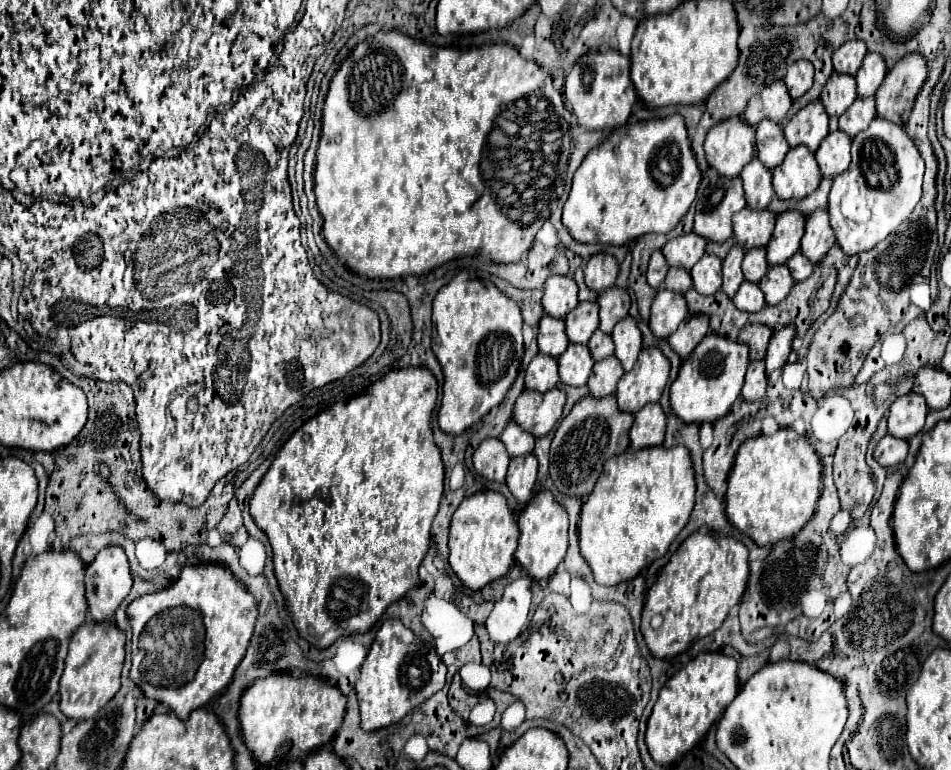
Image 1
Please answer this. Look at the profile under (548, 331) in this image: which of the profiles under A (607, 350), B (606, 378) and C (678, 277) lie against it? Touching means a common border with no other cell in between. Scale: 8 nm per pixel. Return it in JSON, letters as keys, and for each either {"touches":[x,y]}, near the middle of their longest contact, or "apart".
{"A":"apart","B":"apart","C":"apart"}

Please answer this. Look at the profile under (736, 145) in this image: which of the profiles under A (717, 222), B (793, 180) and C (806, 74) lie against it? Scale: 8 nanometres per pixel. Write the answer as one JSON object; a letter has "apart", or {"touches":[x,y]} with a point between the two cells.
{"A":{"touches":[729,177]},"B":"apart","C":"apart"}

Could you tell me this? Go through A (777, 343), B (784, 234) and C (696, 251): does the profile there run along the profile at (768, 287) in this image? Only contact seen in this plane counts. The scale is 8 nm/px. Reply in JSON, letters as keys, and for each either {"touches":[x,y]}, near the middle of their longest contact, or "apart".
{"A":"apart","B":{"touches":[777,264]},"C":"apart"}

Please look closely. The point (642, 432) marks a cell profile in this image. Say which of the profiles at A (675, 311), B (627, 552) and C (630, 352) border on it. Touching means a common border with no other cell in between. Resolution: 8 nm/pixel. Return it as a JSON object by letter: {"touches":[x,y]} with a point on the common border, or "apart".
{"A":"apart","B":{"touches":[646,447]},"C":"apart"}

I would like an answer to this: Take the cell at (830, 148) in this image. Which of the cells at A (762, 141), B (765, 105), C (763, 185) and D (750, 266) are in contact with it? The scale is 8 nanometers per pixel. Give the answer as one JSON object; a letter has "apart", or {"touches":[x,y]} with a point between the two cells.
{"A":"apart","B":"apart","C":"apart","D":"apart"}

